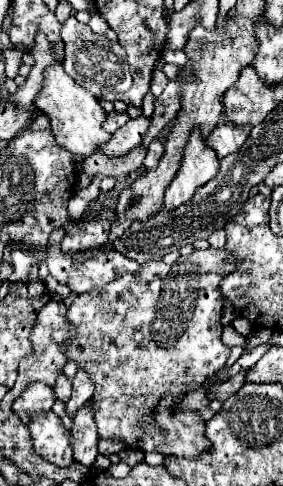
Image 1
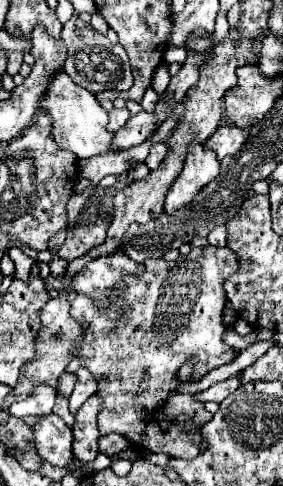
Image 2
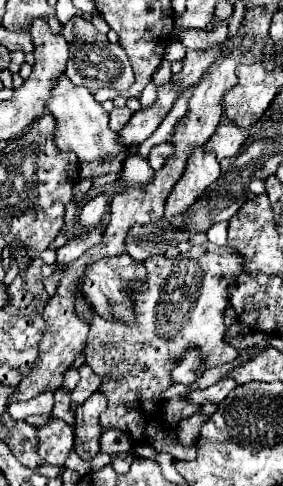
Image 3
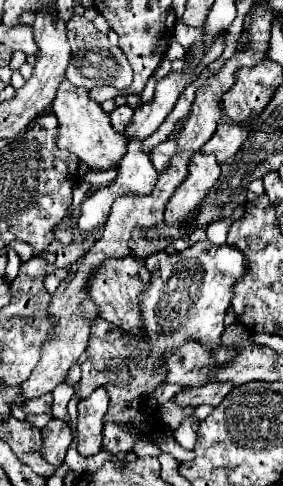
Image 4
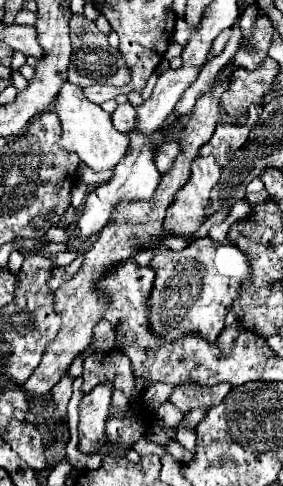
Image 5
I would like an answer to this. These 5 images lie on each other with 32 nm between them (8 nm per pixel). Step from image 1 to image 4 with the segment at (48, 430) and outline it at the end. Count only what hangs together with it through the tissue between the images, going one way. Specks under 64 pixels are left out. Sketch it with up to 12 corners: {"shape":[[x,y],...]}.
{"shape":[[52,418],[42,456],[60,466],[72,442],[70,426]]}

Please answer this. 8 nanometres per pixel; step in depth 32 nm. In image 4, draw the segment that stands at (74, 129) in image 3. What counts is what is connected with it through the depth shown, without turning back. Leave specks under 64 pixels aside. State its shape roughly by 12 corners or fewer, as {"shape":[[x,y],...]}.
{"shape":[[62,80],[52,112],[58,144],[92,170],[128,148],[88,90]]}

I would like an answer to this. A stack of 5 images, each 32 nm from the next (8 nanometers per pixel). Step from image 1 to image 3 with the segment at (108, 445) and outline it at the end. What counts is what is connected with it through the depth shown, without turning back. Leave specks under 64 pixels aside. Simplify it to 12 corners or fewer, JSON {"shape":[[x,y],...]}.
{"shape":[[108,428],[100,450],[116,456],[128,452],[134,440],[118,428]]}

